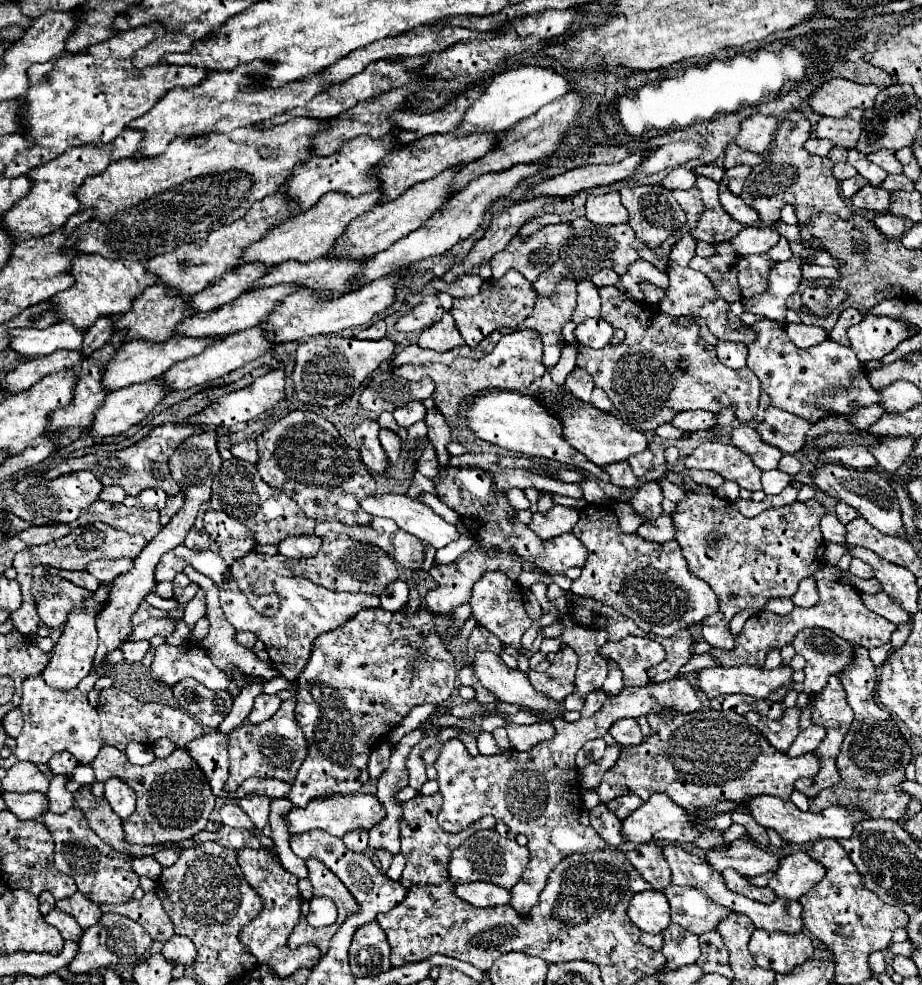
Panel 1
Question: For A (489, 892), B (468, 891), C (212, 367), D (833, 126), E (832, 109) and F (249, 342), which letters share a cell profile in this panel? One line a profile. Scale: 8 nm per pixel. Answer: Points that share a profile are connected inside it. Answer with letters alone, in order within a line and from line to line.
A B
C F
D
E

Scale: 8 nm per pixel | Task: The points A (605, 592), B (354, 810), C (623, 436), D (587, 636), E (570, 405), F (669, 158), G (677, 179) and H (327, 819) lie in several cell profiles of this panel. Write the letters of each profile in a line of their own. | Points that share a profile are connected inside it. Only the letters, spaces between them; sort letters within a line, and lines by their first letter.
A
B H
C E
D
F
G

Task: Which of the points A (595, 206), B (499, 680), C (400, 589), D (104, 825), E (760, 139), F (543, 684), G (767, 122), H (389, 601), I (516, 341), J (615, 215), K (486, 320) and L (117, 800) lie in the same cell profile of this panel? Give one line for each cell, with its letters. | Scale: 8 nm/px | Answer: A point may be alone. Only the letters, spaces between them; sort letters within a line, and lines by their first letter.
A J
B
C H
D
E G
F
I
K
L

